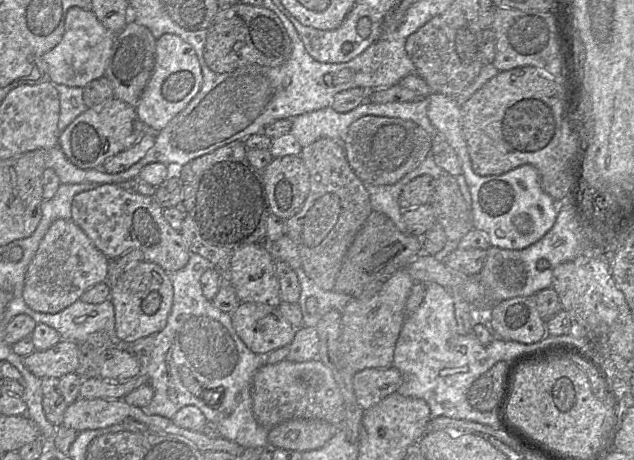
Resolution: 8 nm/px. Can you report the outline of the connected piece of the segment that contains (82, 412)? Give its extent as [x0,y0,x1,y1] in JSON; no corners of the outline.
[62,398,145,432]

